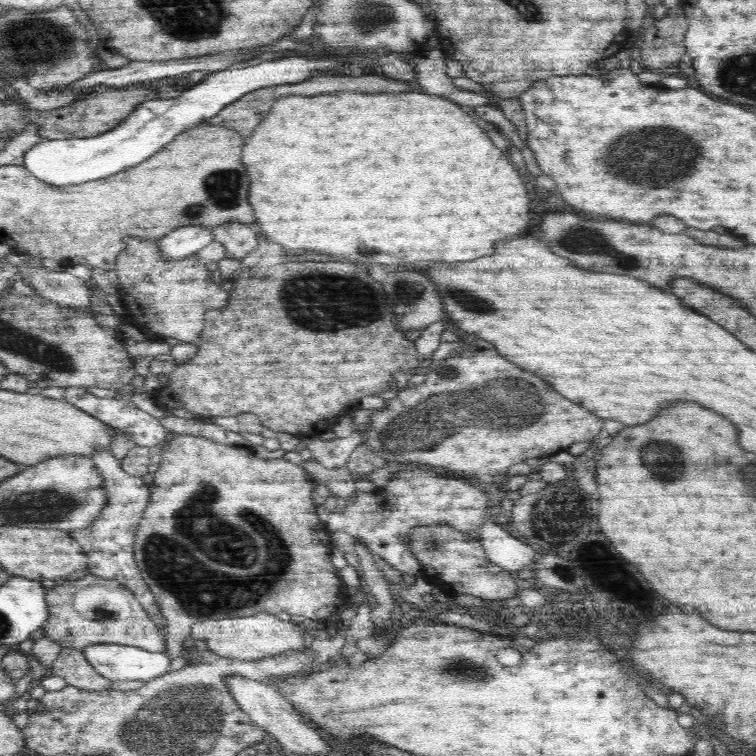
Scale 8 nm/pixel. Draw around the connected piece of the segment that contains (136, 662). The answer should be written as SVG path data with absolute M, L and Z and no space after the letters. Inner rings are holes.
M91 644L82 651L94 671L111 681L148 681L163 676L171 665L165 652L148 652L122 644Z

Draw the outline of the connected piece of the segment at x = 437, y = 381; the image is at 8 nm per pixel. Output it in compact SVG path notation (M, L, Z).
M471 348L433 363L424 383L398 392L398 396L390 400L390 406L372 410L370 428L360 445L368 445L386 462L420 462L482 482L498 482L512 464L556 454L574 442L594 440L603 422L603 418L564 398L548 386L548 382L540 380L540 376L522 370L496 349Z

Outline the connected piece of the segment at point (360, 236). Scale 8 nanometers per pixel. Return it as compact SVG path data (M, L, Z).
M338 92L338 94L320 94L320 96L302 96L300 94L290 94L290 96L282 96L274 102L274 106L268 111L267 118L254 130L252 136L246 138L245 146L242 148L241 163L247 170L247 176L250 182L250 196L248 200L252 204L254 210L255 222L258 222L261 232L267 240L272 240L276 244L280 244L282 248L290 250L290 252L318 252L318 254L326 254L326 256L334 256L334 258L346 258L350 262L358 262L358 264L396 264L398 260L406 260L406 262L416 262L416 260L424 260L424 262L466 262L466 260L476 260L480 256L490 256L494 252L496 242L508 238L508 236L516 236L522 230L525 232L531 227L530 209L528 204L531 201L531 195L528 195L529 186L524 185L524 180L520 176L520 172L514 164L509 160L508 154L498 149L488 134L474 122L469 116L468 109L464 108L447 98L438 98L438 96L428 96L422 92L408 92L408 94L362 94L362 92Z

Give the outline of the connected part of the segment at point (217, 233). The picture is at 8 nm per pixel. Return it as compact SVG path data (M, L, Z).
M232 221L215 226L212 238L225 246L229 258L240 261L258 246L258 233L249 225Z

